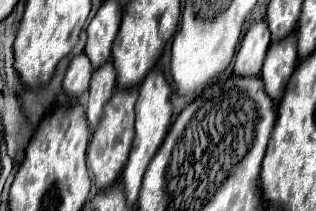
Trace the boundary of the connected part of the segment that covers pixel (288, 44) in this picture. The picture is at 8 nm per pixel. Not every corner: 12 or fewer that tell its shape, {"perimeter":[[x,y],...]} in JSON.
{"perimeter":[[296,31],[270,45],[262,81],[278,103],[298,63]]}

